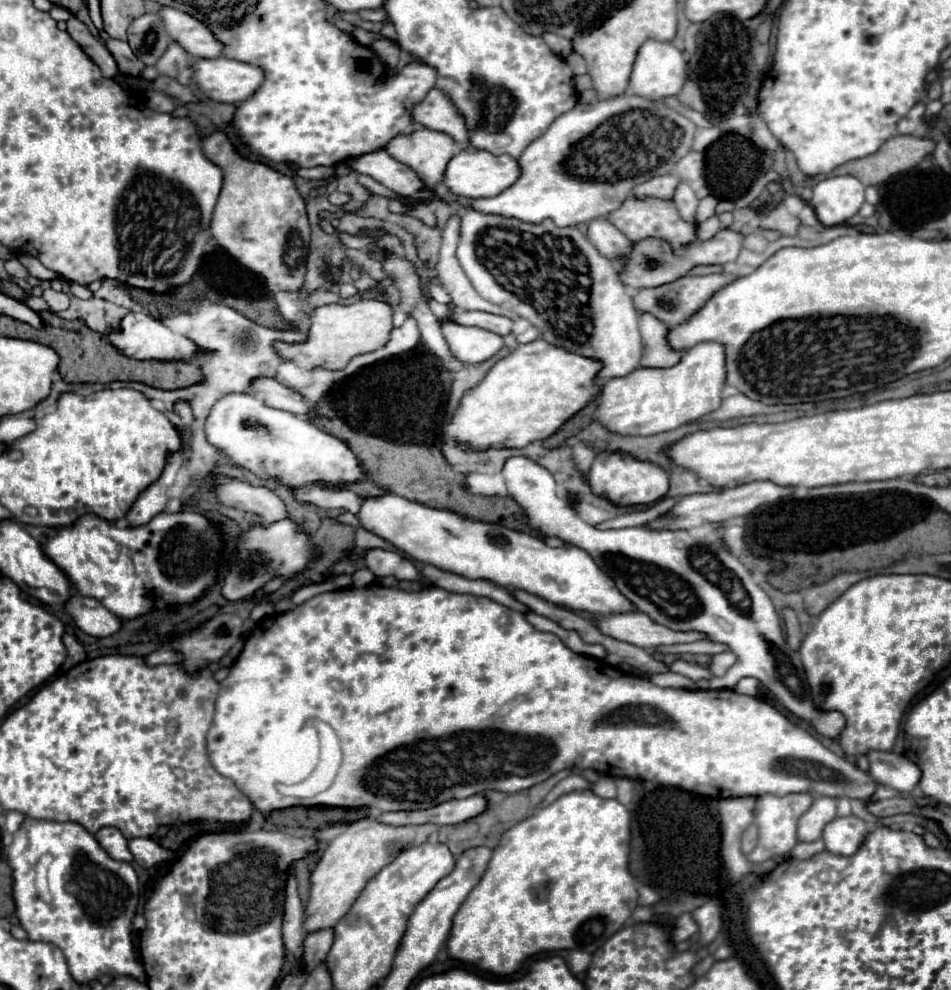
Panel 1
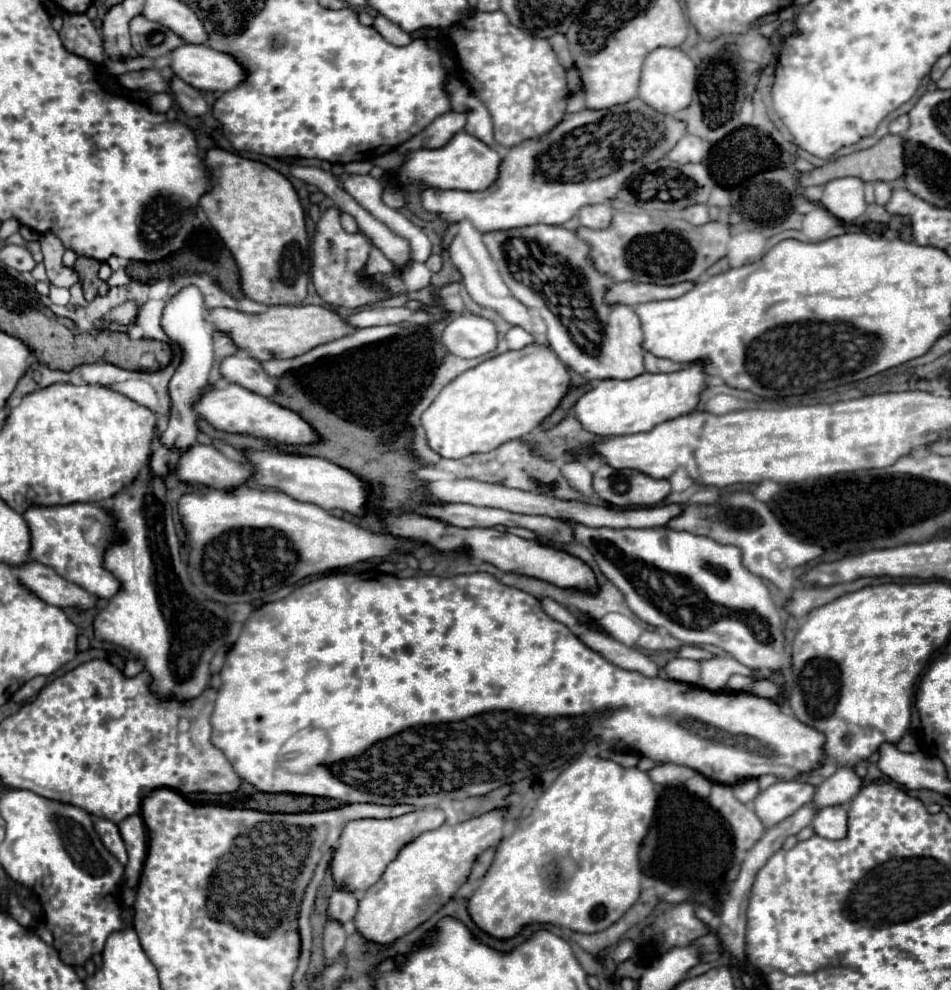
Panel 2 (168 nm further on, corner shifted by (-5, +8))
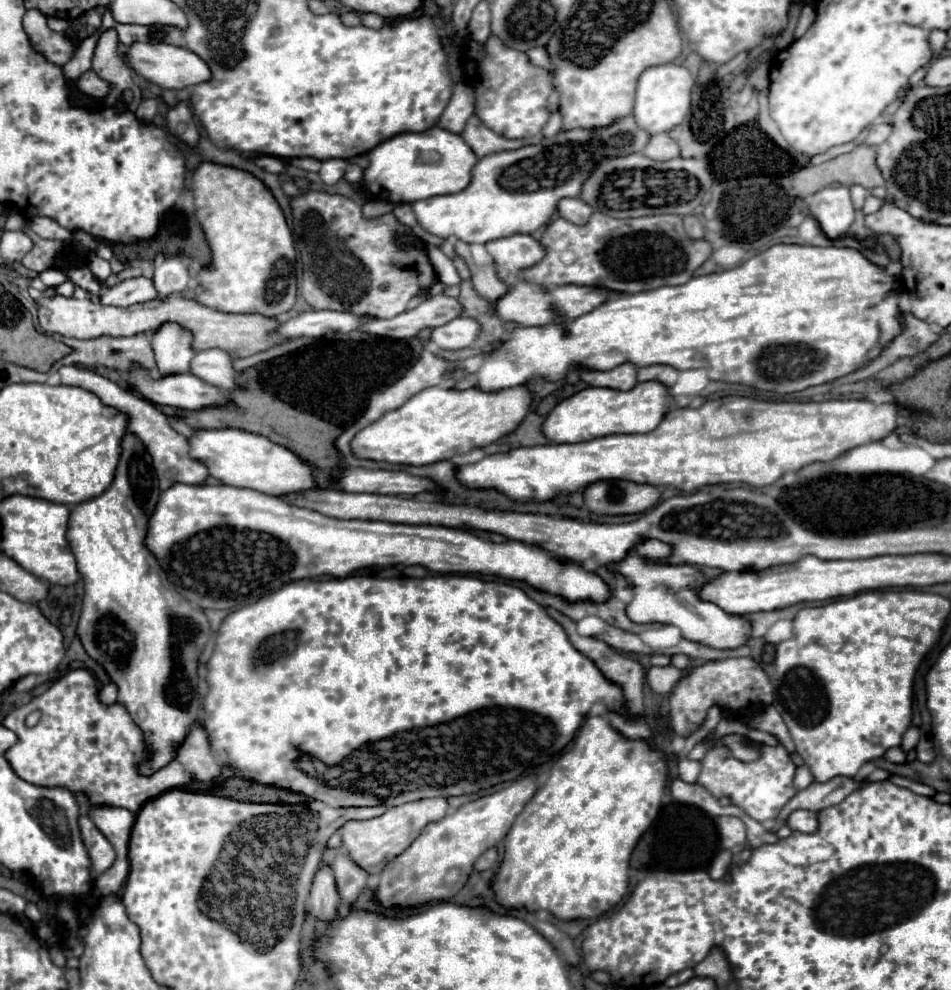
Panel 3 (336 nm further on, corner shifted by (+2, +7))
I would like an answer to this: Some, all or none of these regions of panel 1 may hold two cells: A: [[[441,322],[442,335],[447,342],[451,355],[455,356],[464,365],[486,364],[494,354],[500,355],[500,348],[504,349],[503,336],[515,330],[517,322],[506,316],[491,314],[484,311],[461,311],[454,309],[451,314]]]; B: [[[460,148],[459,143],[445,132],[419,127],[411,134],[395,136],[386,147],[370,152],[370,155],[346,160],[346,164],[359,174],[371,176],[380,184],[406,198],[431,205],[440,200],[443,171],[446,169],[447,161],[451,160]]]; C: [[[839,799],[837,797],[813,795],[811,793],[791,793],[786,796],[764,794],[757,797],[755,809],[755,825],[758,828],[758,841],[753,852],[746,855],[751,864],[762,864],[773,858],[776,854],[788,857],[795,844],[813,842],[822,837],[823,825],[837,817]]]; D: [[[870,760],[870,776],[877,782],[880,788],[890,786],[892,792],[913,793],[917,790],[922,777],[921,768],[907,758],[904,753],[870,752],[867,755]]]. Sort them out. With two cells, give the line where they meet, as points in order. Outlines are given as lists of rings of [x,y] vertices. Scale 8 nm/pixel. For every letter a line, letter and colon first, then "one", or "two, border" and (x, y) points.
A: two, border (445, 321), (460, 323), (464, 326), (482, 327), (497, 333), (501, 337)
B: two, border (386, 147), (385, 149), (395, 159), (405, 163), (426, 184), (433, 188), (439, 188)
C: two, border (815, 795), (809, 806), (797, 819), (796, 836), (798, 841)
D: one

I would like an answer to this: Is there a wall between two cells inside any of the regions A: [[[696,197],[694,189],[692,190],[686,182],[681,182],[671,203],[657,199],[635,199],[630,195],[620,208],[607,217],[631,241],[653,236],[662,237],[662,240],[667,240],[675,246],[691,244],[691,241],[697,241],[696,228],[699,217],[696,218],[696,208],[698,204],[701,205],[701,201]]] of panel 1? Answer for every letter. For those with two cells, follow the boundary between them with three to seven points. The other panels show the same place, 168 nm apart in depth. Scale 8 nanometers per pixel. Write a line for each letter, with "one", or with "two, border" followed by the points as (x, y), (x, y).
A: two, border (673, 202), (678, 213), (687, 222), (696, 223)

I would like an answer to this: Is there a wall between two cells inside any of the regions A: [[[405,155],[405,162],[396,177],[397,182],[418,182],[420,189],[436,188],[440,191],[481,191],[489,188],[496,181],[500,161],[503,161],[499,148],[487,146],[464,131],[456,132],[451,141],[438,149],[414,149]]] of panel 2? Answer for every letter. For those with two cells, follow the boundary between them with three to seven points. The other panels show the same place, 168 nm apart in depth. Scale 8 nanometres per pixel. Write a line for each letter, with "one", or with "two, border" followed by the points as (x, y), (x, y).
A: one

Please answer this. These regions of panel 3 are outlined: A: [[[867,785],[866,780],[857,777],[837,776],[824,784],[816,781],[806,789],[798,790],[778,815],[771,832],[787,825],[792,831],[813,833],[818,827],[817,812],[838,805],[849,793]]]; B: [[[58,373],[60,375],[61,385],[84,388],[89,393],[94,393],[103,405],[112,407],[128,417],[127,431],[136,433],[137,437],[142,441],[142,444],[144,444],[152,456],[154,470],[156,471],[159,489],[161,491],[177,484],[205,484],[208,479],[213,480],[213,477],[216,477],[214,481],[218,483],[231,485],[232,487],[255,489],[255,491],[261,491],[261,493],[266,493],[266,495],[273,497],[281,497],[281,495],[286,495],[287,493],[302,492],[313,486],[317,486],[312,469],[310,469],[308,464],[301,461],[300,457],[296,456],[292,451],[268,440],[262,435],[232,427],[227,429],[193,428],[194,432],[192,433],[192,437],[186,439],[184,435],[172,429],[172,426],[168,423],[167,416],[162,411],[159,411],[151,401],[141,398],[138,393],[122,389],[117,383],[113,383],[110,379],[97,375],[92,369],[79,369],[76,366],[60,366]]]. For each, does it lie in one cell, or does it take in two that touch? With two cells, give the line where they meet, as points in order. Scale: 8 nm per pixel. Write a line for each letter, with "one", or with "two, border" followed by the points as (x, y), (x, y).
A: two, border (816, 812), (796, 808), (786, 817), (785, 823)
B: two, border (187, 439), (189, 456), (193, 460), (197, 460), (207, 470), (210, 478)

